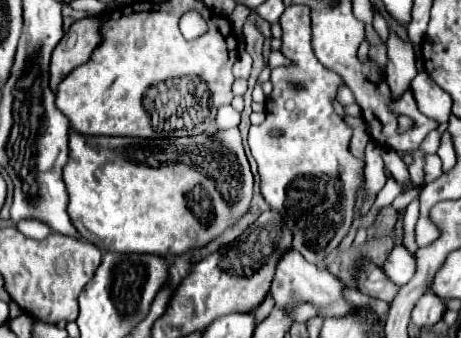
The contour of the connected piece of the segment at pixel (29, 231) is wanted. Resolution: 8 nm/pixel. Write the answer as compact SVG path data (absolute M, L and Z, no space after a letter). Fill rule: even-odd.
M22 220L16 226L26 238L32 238L32 240L44 240L50 236L50 228L46 228L46 224L38 220Z

